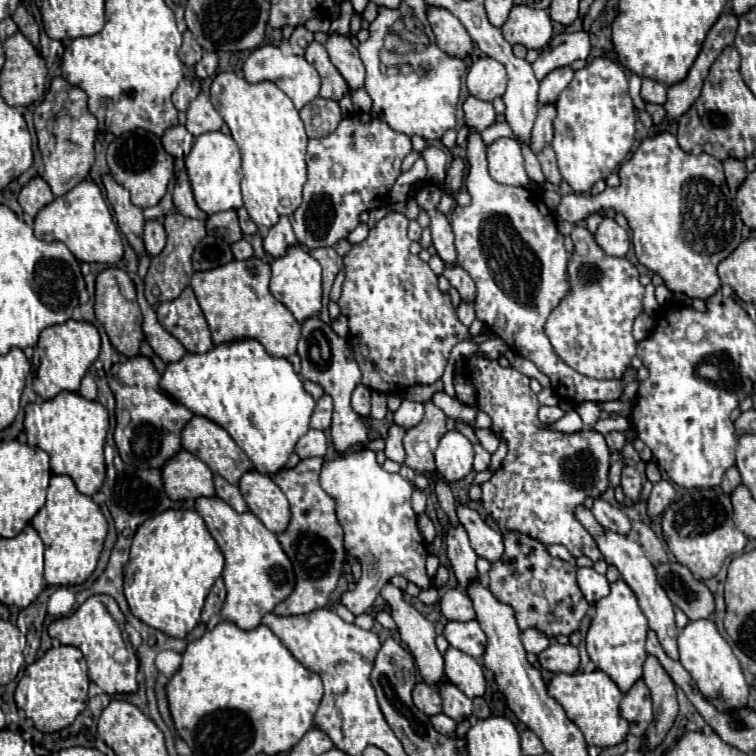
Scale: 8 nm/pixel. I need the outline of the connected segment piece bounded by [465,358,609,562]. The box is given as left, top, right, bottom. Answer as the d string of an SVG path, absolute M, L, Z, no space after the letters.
M467 358L465 376L477 388L477 408L491 416L493 434L505 440L509 452L495 476L481 484L481 502L501 530L523 532L543 544L563 544L575 558L589 556L601 560L601 552L589 532L575 520L573 508L585 502L587 494L601 494L609 480L609 448L595 430L575 434L551 432L539 422L537 394L529 388L529 378L513 368L499 366L497 360Z

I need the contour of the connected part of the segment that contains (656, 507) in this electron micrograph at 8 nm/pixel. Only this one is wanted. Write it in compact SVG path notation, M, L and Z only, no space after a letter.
M661 480L653 484L653 490L647 500L647 514L649 516L661 516L663 510L667 508L675 499L676 491L674 484L669 480Z

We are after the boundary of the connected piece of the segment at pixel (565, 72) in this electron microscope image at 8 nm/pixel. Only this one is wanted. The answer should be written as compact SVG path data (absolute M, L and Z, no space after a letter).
M565 66L559 70L553 70L545 76L545 80L541 80L541 88L539 88L539 102L547 104L557 100L557 96L567 88L569 80L573 80L573 68Z

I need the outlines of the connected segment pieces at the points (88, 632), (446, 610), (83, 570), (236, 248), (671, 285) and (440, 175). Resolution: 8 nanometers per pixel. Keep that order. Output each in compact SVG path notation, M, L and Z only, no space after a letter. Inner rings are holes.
M108 595L87 598L71 616L59 618L49 624L49 636L65 646L75 646L89 662L89 680L95 682L105 694L129 694L137 690L137 655L124 632L125 617L117 602ZM109 598L109 600L108 600ZM108 600L107 606L104 603Z
M453 588L453 590L447 590L439 602L441 606L441 612L447 620L473 620L475 618L475 610L473 610L473 604L469 600L467 594L463 594L459 588Z
M51 476L47 502L43 510L37 512L31 526L37 530L41 540L45 540L44 580L49 586L77 586L93 574L103 550L107 520L89 496L77 492L69 476Z
M247 240L235 242L235 244L231 246L231 250L233 250L233 256L235 256L237 260L249 260L249 258L253 256L253 248L251 248L251 244L249 244Z
M661 132L641 142L631 160L621 164L619 178L621 184L617 188L605 188L605 192L596 196L579 196L579 194L563 196L555 212L555 218L559 222L575 224L589 214L615 208L627 218L629 228L633 232L633 248L637 260L645 268L661 276L671 292L681 292L687 294L689 298L709 300L721 288L717 266L721 260L725 260L725 256L729 256L729 252L733 252L733 248L737 248L737 244L741 244L741 230L743 230L743 222L739 218L735 200L725 184L723 164L709 154L699 156L685 154L677 144L675 136L671 136L669 132Z
M429 146L425 152L421 152L421 156L427 162L427 180L433 180L433 184L441 186L445 180L445 172L447 172L447 158L443 150Z

